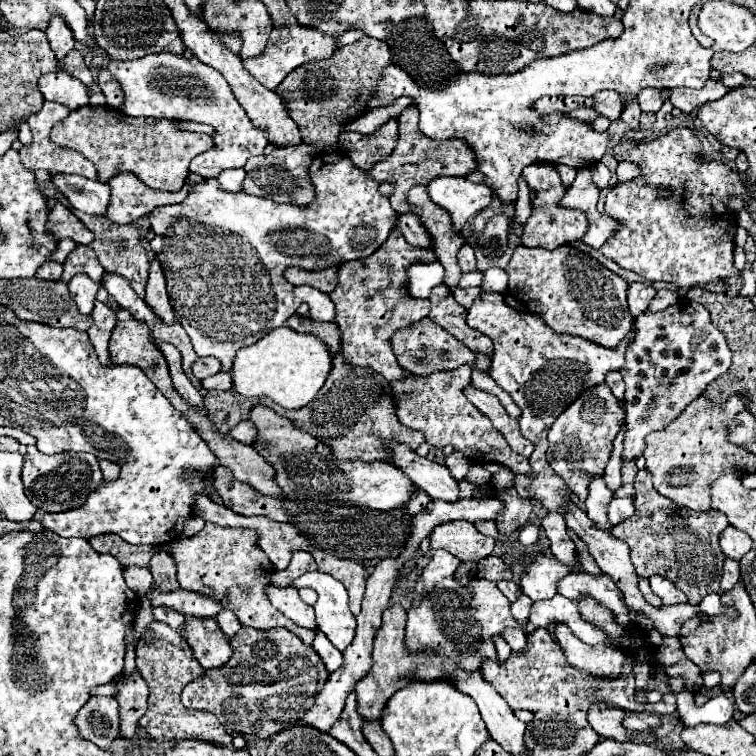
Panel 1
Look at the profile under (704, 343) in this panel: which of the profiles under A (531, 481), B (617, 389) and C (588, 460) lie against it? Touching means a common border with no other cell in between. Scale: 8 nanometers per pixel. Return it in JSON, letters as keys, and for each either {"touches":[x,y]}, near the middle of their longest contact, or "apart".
{"A":{"touches":[625,350]},"B":{"touches":[624,385]},"C":{"touches":[624,411]}}

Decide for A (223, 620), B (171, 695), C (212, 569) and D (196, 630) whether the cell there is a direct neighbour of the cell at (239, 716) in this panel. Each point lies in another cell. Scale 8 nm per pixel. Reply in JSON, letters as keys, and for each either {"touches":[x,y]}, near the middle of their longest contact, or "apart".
{"A":{"touches":[234,634]},"B":{"touches":[202,710]},"C":{"touches":[282,628]},"D":{"touches":[227,660]}}

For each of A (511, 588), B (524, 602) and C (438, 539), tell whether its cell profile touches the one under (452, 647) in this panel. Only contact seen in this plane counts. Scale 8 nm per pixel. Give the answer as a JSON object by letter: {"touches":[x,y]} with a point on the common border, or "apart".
{"A":{"touches":[503,593]},"B":{"touches":[513,616]},"C":{"touches":[448,552]}}

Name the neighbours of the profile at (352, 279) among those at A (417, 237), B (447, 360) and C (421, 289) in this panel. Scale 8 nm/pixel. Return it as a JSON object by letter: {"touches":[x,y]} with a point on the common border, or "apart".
{"A":{"touches":[408,243]},"B":{"touches":[391,346]},"C":{"touches":[406,279]}}

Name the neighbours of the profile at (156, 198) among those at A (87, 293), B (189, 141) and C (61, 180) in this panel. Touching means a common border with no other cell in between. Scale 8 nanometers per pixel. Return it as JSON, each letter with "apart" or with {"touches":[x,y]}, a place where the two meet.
{"A":"apart","B":{"touches":[148,185]},"C":{"touches":[109,197]}}

